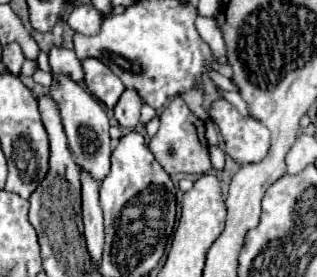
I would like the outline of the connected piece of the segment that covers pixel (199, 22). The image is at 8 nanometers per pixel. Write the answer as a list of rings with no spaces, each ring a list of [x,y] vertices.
[[[198,17],[196,19],[196,29],[200,33],[200,37],[210,45],[210,49],[214,51],[214,55],[218,57],[220,63],[226,63],[226,55],[224,55],[224,41],[220,35],[220,29],[216,27],[214,19],[206,19],[206,17]]]

